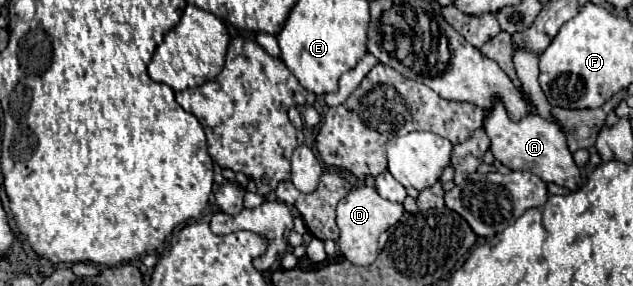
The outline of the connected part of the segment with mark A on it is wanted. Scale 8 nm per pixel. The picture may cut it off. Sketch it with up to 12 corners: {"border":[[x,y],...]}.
{"border":[[497,104],[485,132],[493,156],[569,190],[583,186],[563,130],[521,122]]}

